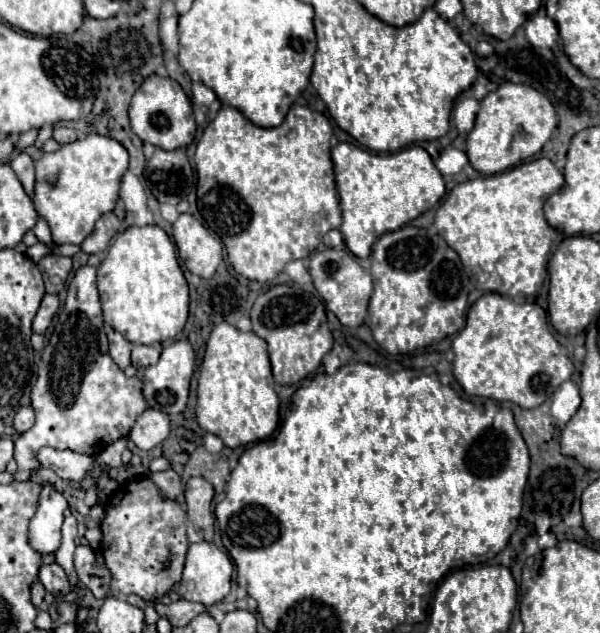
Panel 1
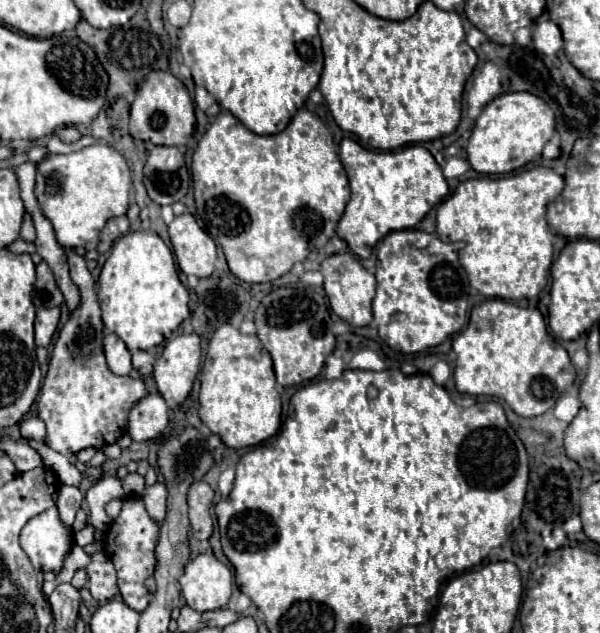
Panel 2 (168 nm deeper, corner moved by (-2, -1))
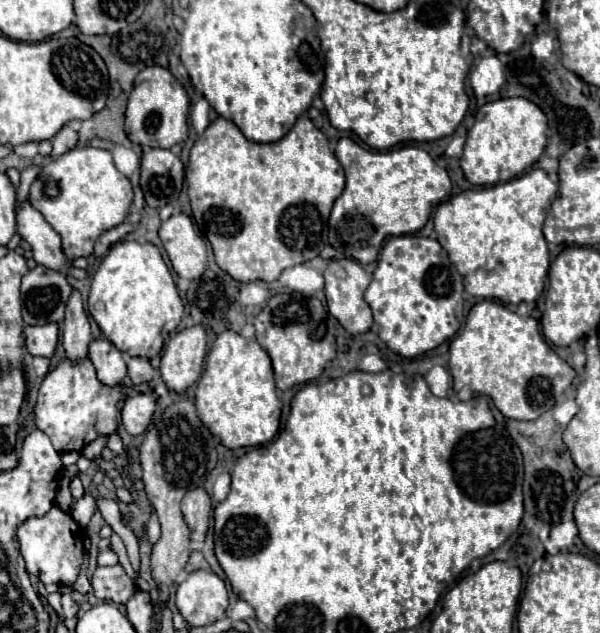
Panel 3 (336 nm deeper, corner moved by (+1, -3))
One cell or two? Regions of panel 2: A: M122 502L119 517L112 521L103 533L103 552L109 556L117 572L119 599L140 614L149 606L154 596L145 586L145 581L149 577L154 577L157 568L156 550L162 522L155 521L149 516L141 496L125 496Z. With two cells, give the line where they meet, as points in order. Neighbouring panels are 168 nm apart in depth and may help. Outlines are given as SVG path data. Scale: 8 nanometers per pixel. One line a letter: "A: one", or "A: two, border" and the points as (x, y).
A: one

